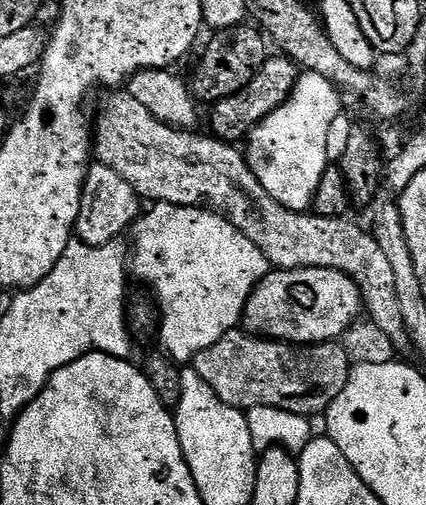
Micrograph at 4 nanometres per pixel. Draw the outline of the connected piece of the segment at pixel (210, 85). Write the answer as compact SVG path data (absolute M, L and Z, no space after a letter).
M245 23L234 29L226 29L215 34L216 37L208 45L200 66L196 69L196 78L191 78L190 88L197 102L215 103L232 97L242 91L254 79L254 75L262 68L270 56L270 45L265 34L259 28Z

